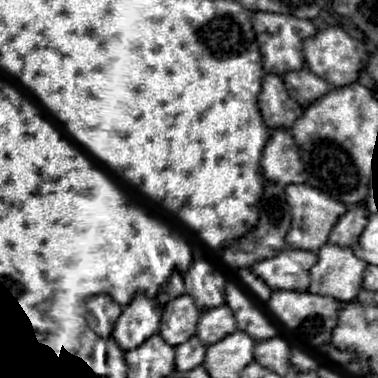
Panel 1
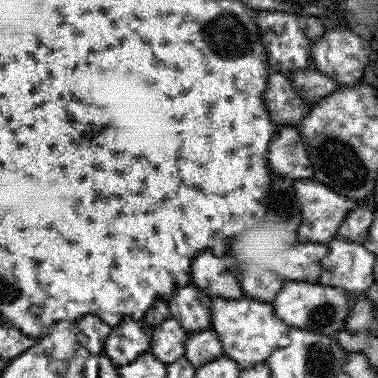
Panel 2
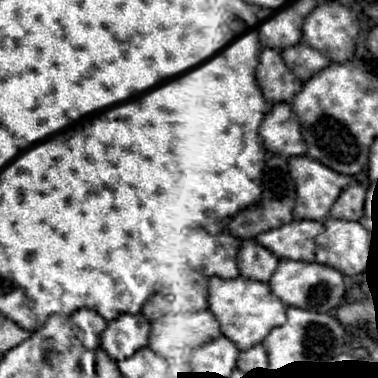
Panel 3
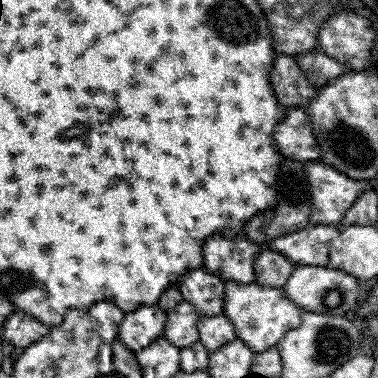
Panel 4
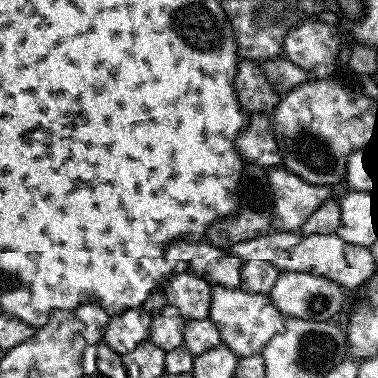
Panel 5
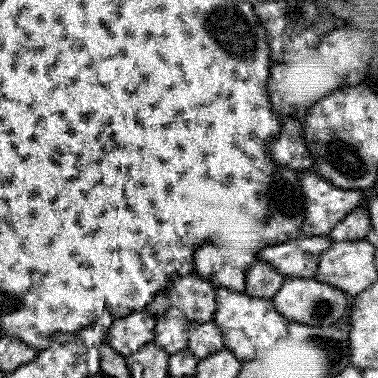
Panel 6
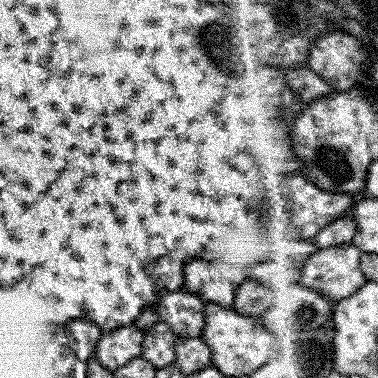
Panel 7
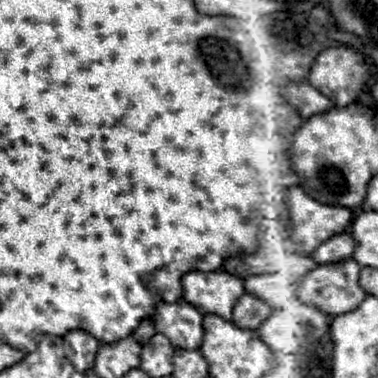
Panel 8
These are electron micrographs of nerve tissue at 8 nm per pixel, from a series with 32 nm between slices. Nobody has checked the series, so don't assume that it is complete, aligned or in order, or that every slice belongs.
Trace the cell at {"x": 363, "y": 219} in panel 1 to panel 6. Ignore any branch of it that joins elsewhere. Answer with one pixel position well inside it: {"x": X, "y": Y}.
{"x": 357, "y": 225}

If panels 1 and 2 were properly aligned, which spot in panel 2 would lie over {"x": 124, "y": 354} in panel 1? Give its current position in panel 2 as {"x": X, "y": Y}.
{"x": 116, "y": 369}

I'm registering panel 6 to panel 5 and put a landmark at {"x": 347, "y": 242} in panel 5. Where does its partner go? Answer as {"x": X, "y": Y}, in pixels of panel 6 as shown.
{"x": 377, "y": 247}

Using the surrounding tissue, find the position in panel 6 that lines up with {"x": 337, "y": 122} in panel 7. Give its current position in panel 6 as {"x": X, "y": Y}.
{"x": 349, "y": 119}

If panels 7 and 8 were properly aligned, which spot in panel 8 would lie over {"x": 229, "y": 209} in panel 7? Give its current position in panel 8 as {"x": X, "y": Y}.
{"x": 227, "y": 220}

